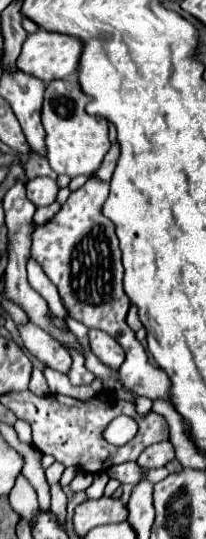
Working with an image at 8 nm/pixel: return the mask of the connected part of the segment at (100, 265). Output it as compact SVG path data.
M91 177L81 189L73 191L53 219L49 219L43 225L35 223L33 233L31 233L31 257L43 267L49 281L57 287L61 301L63 301L63 307L67 309L67 313L73 319L81 321L85 327L95 327L95 329L109 333L125 349L127 359L123 361L123 365L119 369L119 379L125 383L125 387L129 387L137 395L149 397L151 401L163 399L163 401L171 403L169 377L159 367L153 367L151 363L147 363L147 353L145 353L143 345L137 341L135 331L129 329L129 325L125 323L125 315L127 315L127 309L129 309L129 297L123 291L123 265L121 265L119 241L115 237L113 223L101 215L101 205L105 203L107 195L109 195L109 183L99 181L95 177Z

